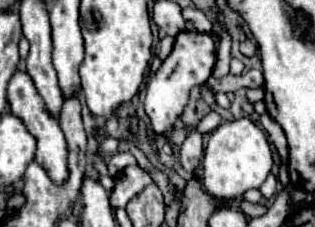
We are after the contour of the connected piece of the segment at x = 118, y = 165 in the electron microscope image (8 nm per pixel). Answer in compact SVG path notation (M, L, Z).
M118 152L113 155L108 162L108 174L114 178L114 176L118 176L122 170L131 165L131 163L135 163L135 158L127 152Z

